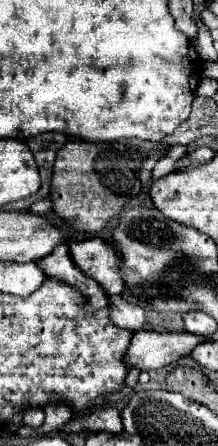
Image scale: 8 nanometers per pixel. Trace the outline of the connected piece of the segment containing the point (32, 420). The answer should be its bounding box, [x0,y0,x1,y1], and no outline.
[22,410,44,430]

